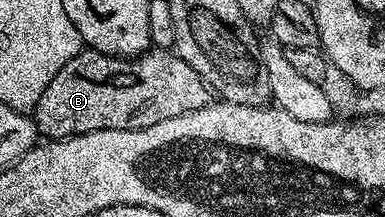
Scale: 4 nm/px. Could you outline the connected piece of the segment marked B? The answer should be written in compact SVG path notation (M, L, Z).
M85 47L77 56L70 58L58 74L54 74L50 86L42 92L34 109L37 129L45 132L48 140L65 140L67 136L90 134L94 130L138 130L149 128L158 122L166 122L166 118L178 118L182 114L190 114L194 110L209 107L210 89L208 83L175 51L156 52L149 50L142 56L125 58L96 52Z

